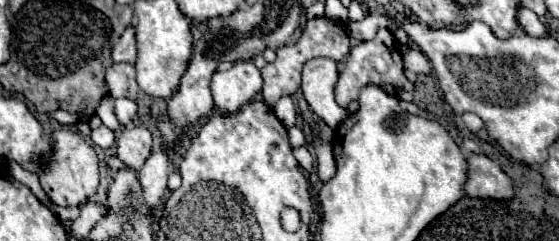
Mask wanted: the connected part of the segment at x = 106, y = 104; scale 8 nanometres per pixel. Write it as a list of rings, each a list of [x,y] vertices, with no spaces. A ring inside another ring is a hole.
[[[105,96],[105,98],[101,100],[101,104],[99,104],[99,108],[95,110],[95,116],[99,116],[99,118],[101,118],[103,126],[107,126],[109,130],[117,132],[117,130],[121,128],[121,124],[119,124],[119,120],[115,118],[113,104],[115,104],[115,98],[111,98],[111,96]]]

